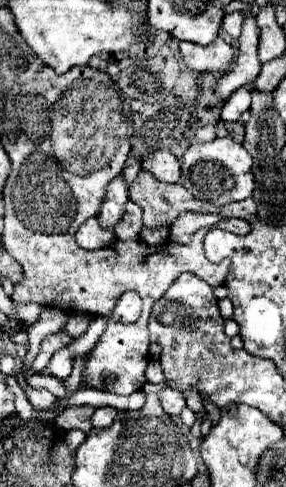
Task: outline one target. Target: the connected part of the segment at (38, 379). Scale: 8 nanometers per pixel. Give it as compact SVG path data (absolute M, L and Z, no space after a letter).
M32 374L26 382L28 382L28 386L38 388L38 390L40 390L40 388L46 388L46 390L50 390L54 396L58 396L58 398L70 396L70 392L66 392L64 384L62 384L58 378L48 376L48 374Z

